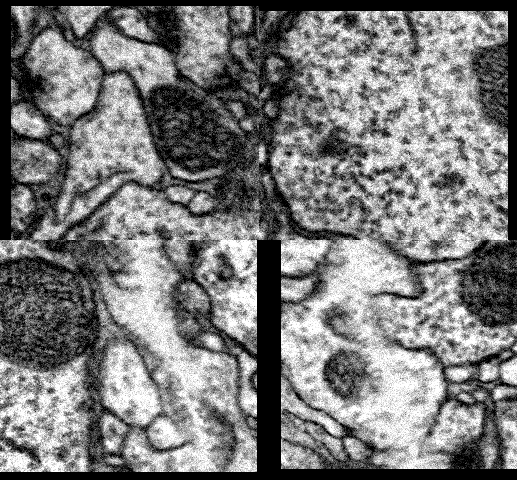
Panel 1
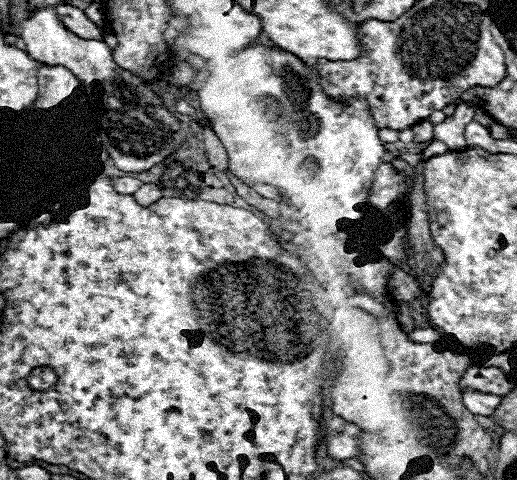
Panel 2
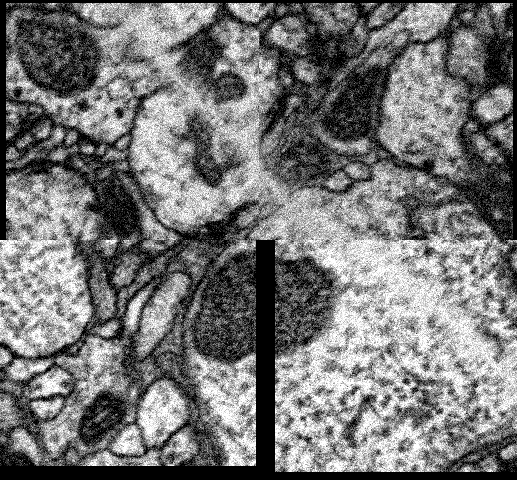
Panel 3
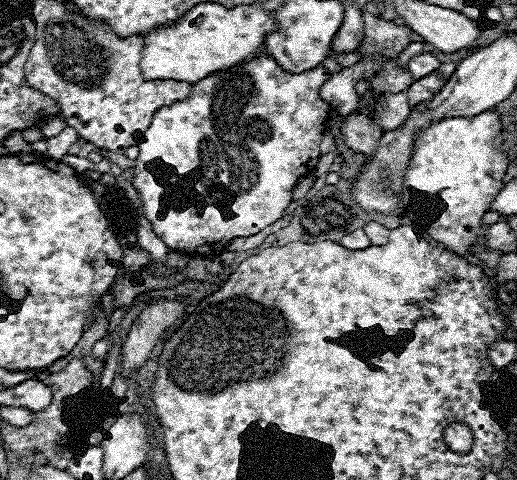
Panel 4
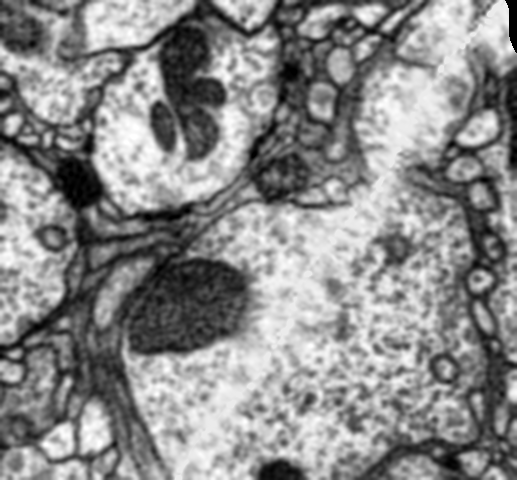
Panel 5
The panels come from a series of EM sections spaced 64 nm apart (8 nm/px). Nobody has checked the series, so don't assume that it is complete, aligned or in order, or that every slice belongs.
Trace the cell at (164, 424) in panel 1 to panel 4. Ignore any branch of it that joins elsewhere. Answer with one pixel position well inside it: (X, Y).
(89, 466)

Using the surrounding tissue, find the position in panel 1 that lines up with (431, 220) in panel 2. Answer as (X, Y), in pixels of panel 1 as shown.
(497, 461)

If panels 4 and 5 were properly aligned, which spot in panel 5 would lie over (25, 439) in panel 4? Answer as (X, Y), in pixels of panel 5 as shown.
(0, 419)

